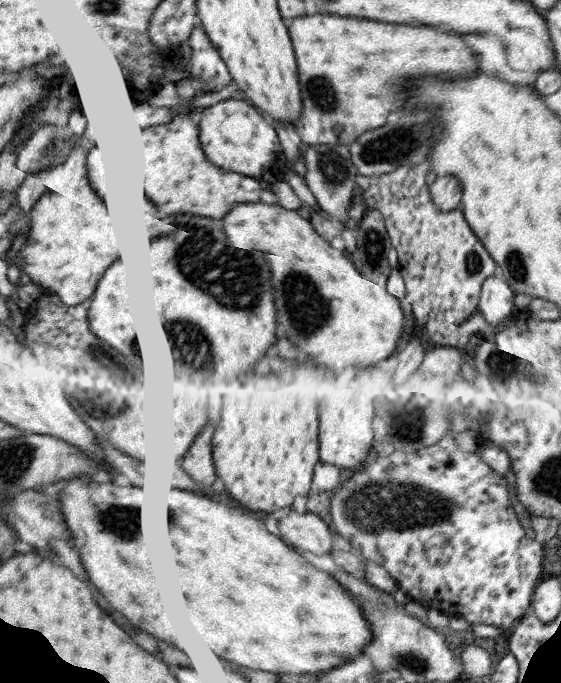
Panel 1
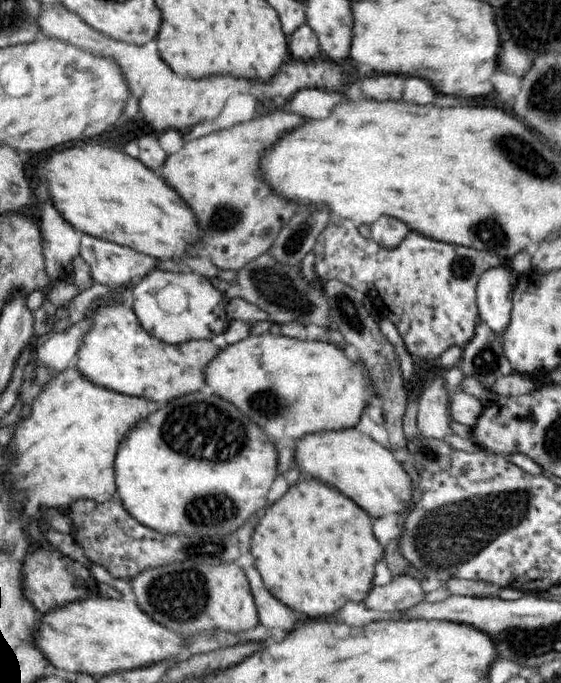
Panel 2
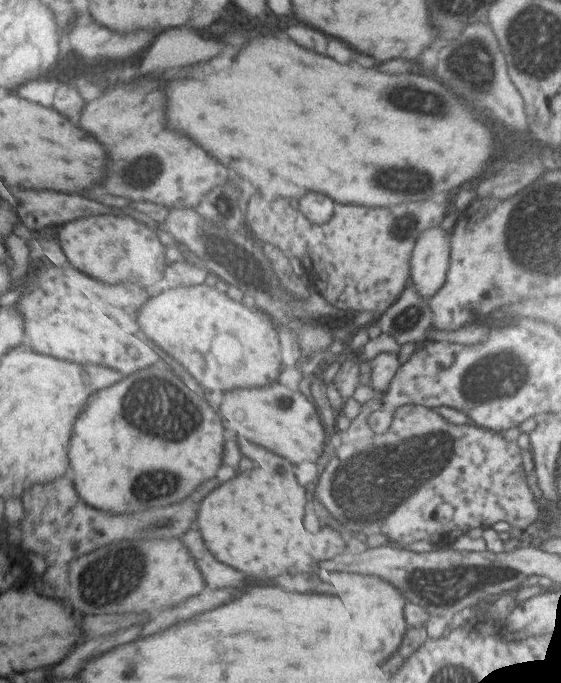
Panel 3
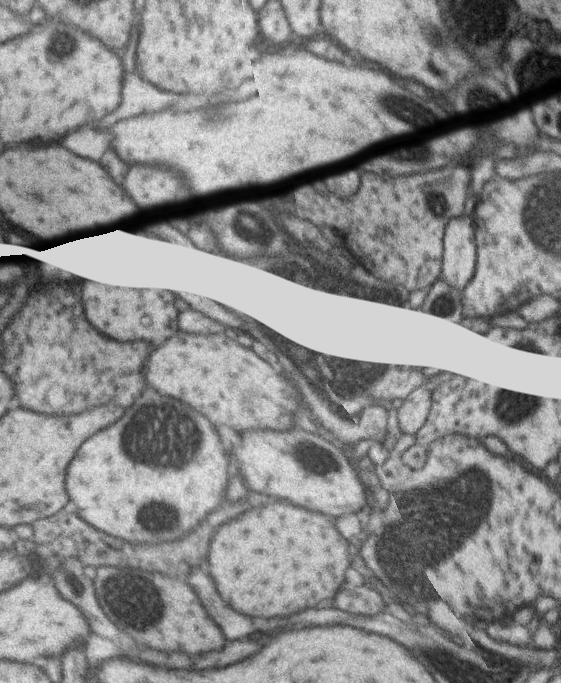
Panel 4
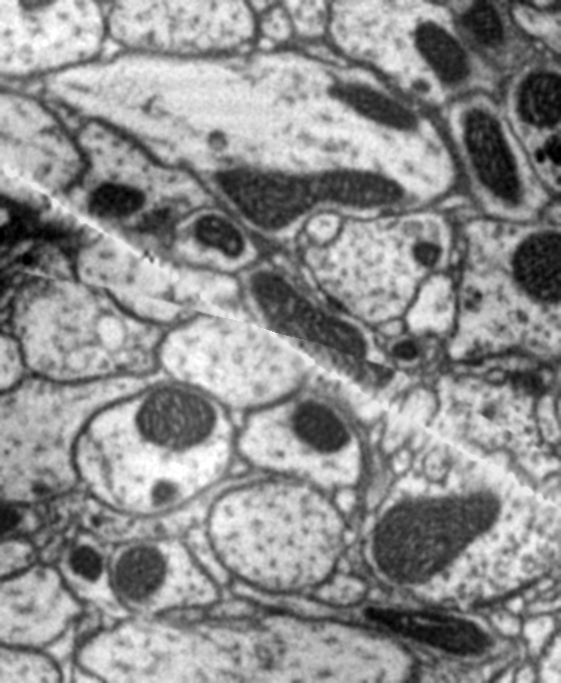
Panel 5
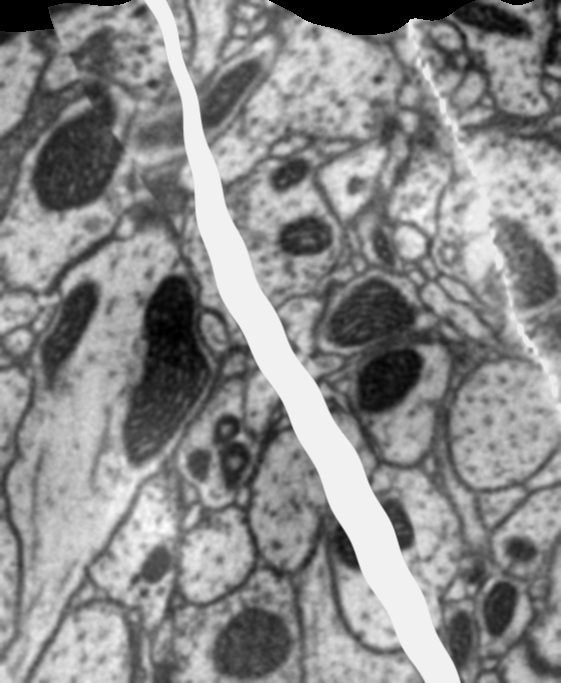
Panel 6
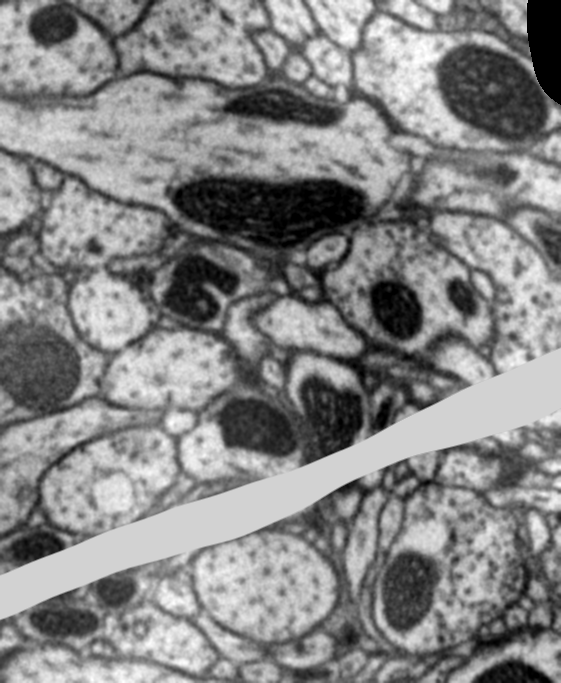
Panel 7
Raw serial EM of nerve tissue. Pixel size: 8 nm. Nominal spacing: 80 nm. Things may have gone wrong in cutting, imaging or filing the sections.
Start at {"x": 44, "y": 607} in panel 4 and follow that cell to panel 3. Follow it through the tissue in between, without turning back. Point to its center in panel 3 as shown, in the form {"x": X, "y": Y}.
{"x": 15, "y": 633}

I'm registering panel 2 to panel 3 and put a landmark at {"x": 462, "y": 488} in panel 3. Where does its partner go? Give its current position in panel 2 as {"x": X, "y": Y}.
{"x": 548, "y": 541}

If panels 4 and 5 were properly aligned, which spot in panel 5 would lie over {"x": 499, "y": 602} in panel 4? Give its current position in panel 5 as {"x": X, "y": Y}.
{"x": 506, "y": 585}

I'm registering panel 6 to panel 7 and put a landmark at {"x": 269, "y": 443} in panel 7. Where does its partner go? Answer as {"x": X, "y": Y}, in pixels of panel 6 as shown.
{"x": 401, "y": 382}

